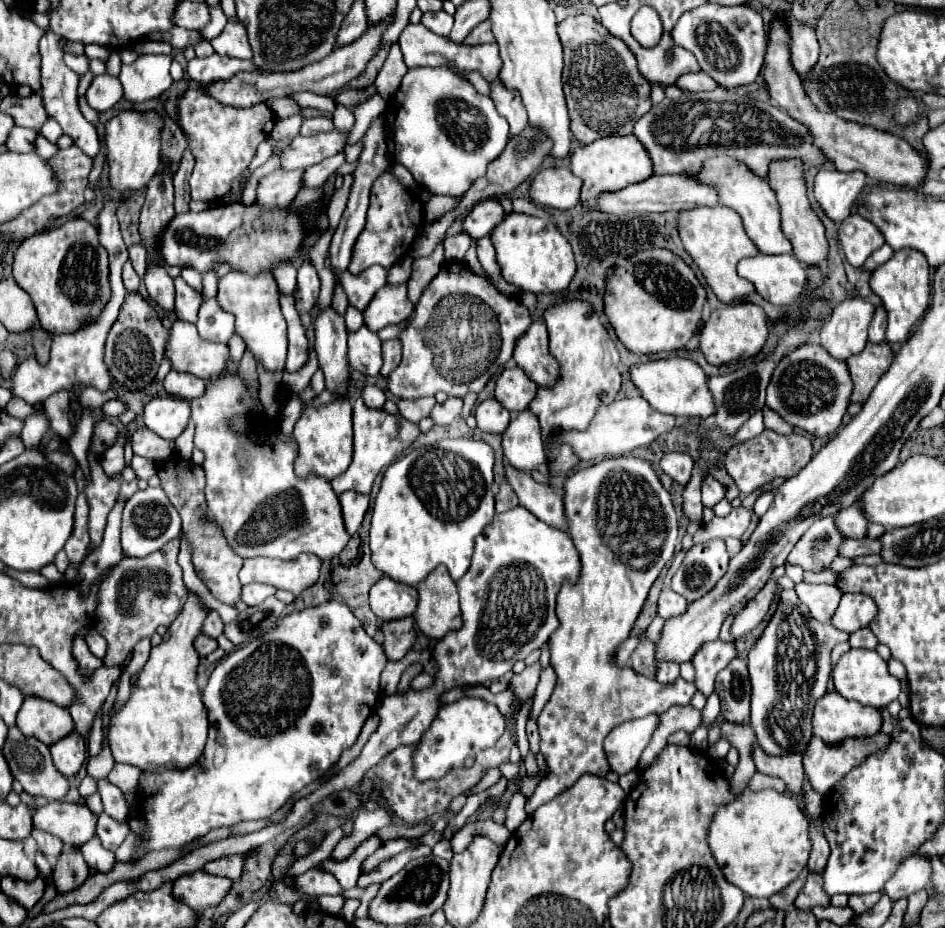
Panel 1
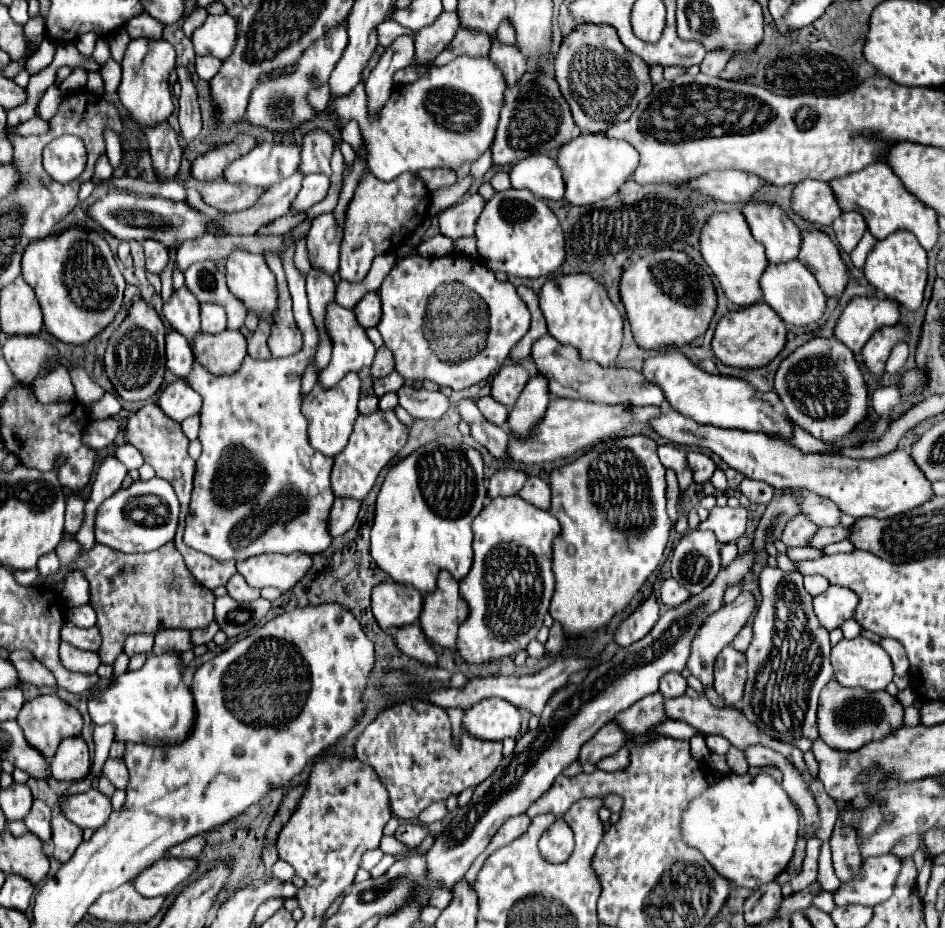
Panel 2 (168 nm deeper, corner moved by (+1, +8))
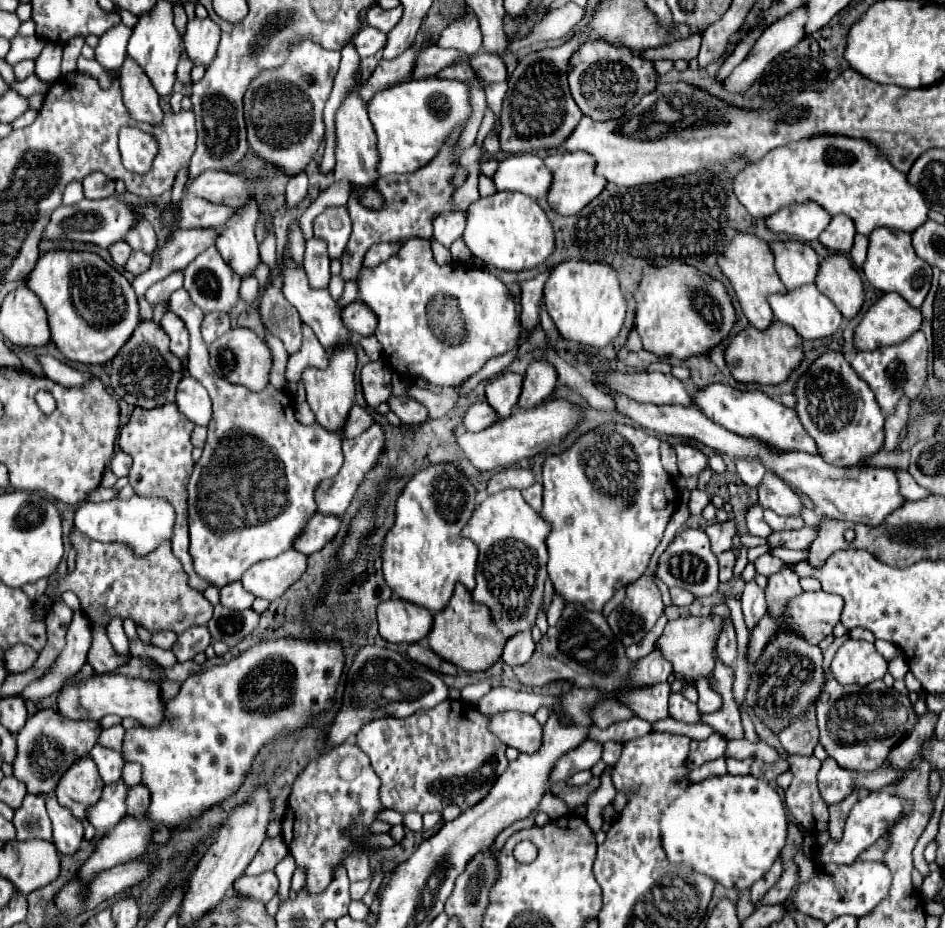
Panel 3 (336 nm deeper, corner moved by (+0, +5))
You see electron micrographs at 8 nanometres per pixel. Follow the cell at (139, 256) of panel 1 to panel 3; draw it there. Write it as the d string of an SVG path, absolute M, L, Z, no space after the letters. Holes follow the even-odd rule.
M132 251L132 255L130 255L128 263L124 265L124 269L130 271L132 275L140 275L142 271L146 271L146 267L150 267L150 259L152 257L142 253L142 251Z

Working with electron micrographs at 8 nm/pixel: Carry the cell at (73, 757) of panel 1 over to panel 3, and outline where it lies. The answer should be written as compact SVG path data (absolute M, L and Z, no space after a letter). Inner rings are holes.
M86 755L86 759L78 759L78 763L74 763L66 775L62 775L54 793L60 805L68 807L78 819L84 819L86 809L100 799L102 787L104 783L98 775L98 769L94 767L90 755Z

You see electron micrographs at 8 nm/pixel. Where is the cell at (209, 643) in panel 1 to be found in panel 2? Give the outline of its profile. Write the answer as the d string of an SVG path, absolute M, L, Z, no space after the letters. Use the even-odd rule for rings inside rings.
M161 630L155 634L155 644L153 652L163 654L165 650L175 650L175 652L185 652L191 650L191 632L189 630Z

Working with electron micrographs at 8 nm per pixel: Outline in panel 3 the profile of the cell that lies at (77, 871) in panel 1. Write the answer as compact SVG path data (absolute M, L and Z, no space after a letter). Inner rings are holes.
M54 795L48 797L46 807L48 807L48 815L50 815L50 821L52 821L52 829L54 829L52 843L56 845L58 853L74 855L80 849L80 843L84 839L82 821L78 821L70 813L70 809L62 807Z

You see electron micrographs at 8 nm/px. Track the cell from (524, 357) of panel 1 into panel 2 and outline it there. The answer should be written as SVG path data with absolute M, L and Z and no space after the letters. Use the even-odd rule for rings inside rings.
M545 334L533 344L533 362L537 370L549 380L549 390L557 398L571 400L589 400L599 404L629 404L629 406L661 406L665 404L665 394L659 384L645 380L645 376L633 368L617 366L599 366L597 362L583 360L577 354L577 348L559 344L553 336Z

